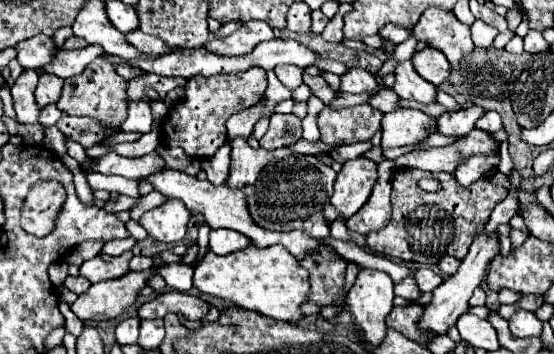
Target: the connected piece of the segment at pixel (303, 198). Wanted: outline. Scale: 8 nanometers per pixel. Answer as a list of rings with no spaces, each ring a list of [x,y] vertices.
[[[246,137],[232,139],[230,147],[232,167],[226,183],[246,193],[250,215],[262,229],[302,229],[314,239],[326,239],[330,235],[330,227],[322,213],[322,209],[330,203],[330,195],[334,193],[336,171],[330,165],[320,163],[314,155],[298,155],[290,149],[252,149]]]

